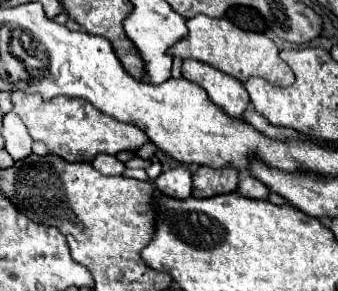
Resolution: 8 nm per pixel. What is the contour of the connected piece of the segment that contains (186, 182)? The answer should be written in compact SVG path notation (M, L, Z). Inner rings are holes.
M176 167L170 171L164 171L156 181L156 189L160 193L174 197L174 199L188 199L192 193L192 173L186 167Z

